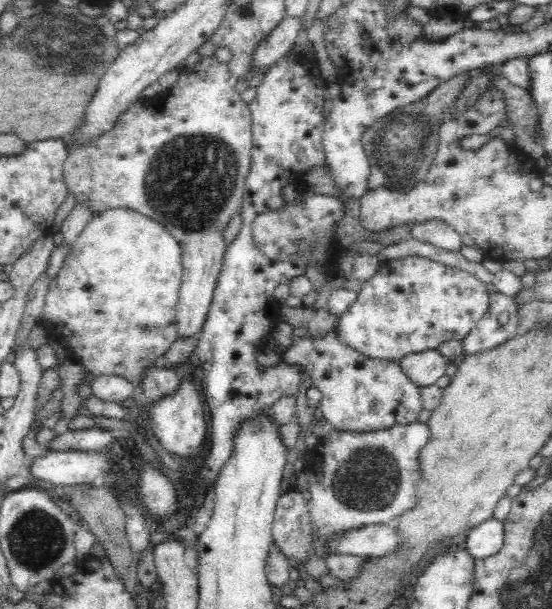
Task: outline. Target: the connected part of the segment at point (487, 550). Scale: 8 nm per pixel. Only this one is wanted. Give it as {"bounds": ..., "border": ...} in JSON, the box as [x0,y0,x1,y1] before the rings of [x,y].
{"bounds":[463,517,503,561],"border":[[[492,517],[472,528],[463,545],[475,561],[496,554],[503,540],[503,522]]]}

